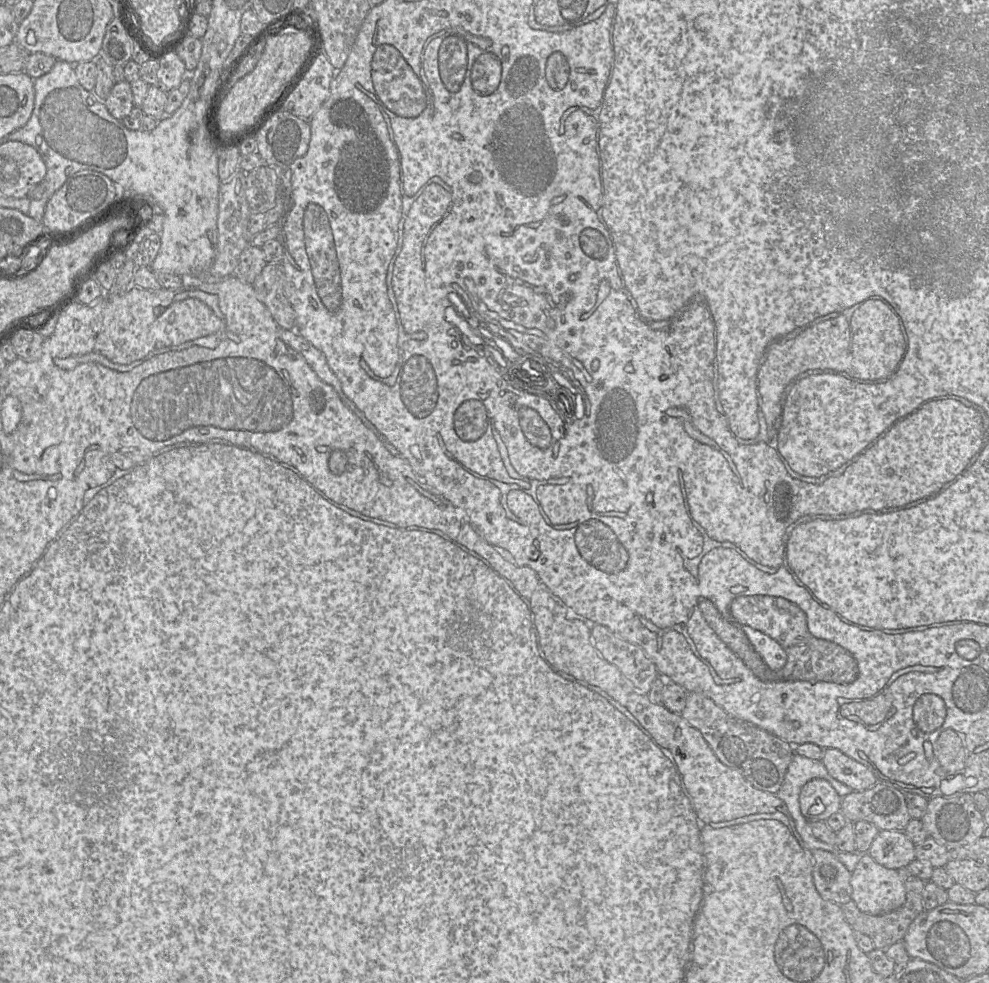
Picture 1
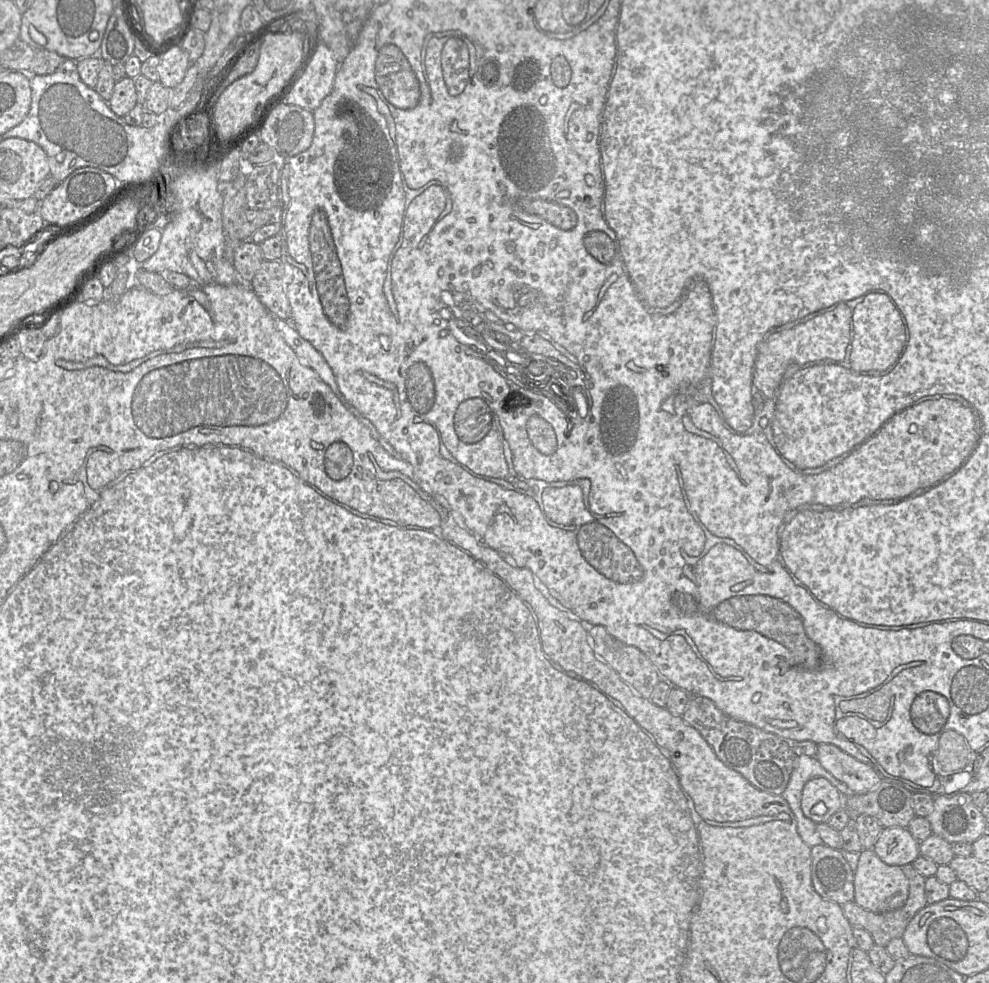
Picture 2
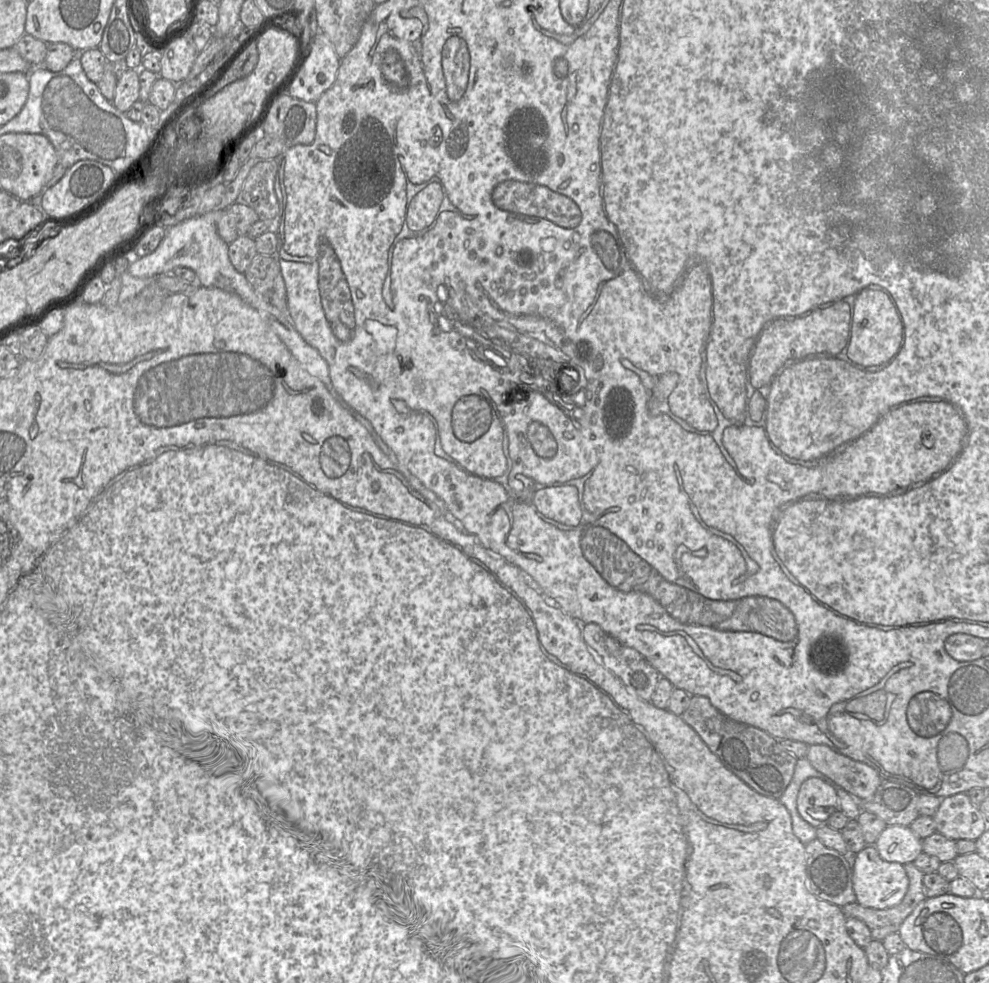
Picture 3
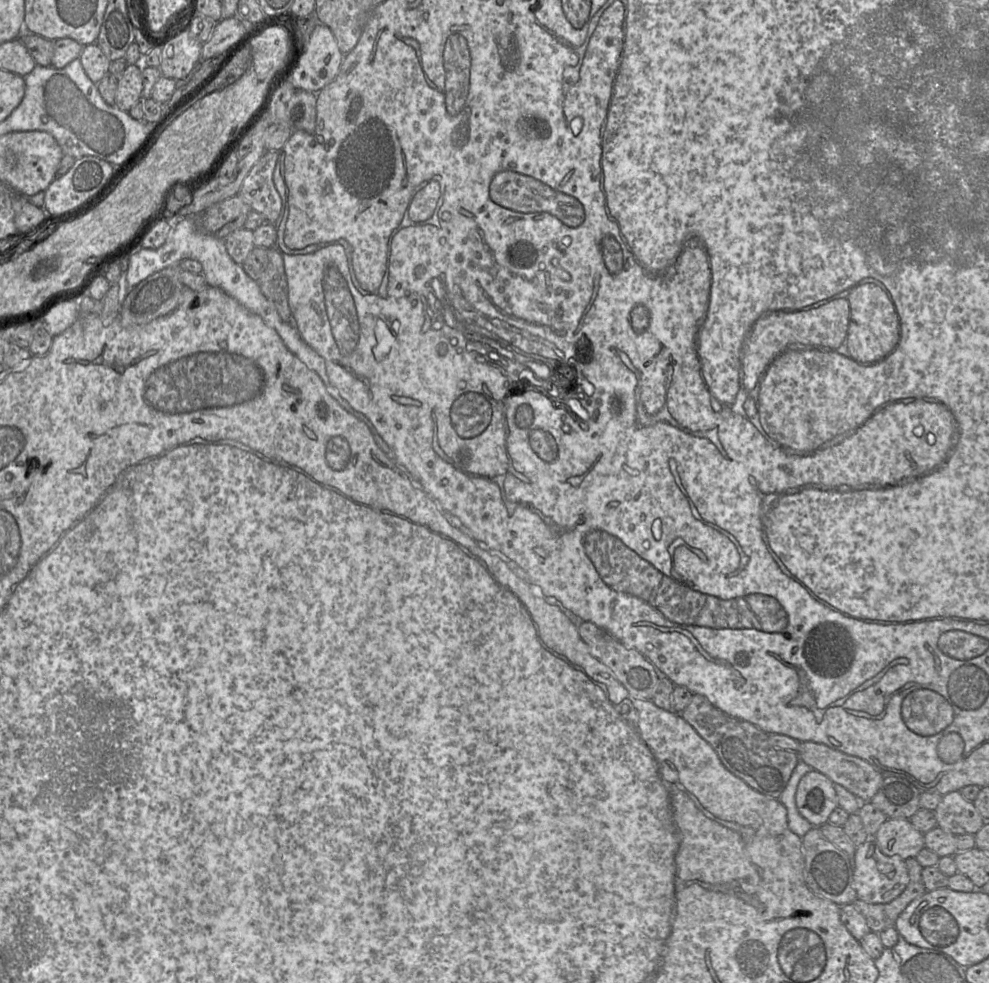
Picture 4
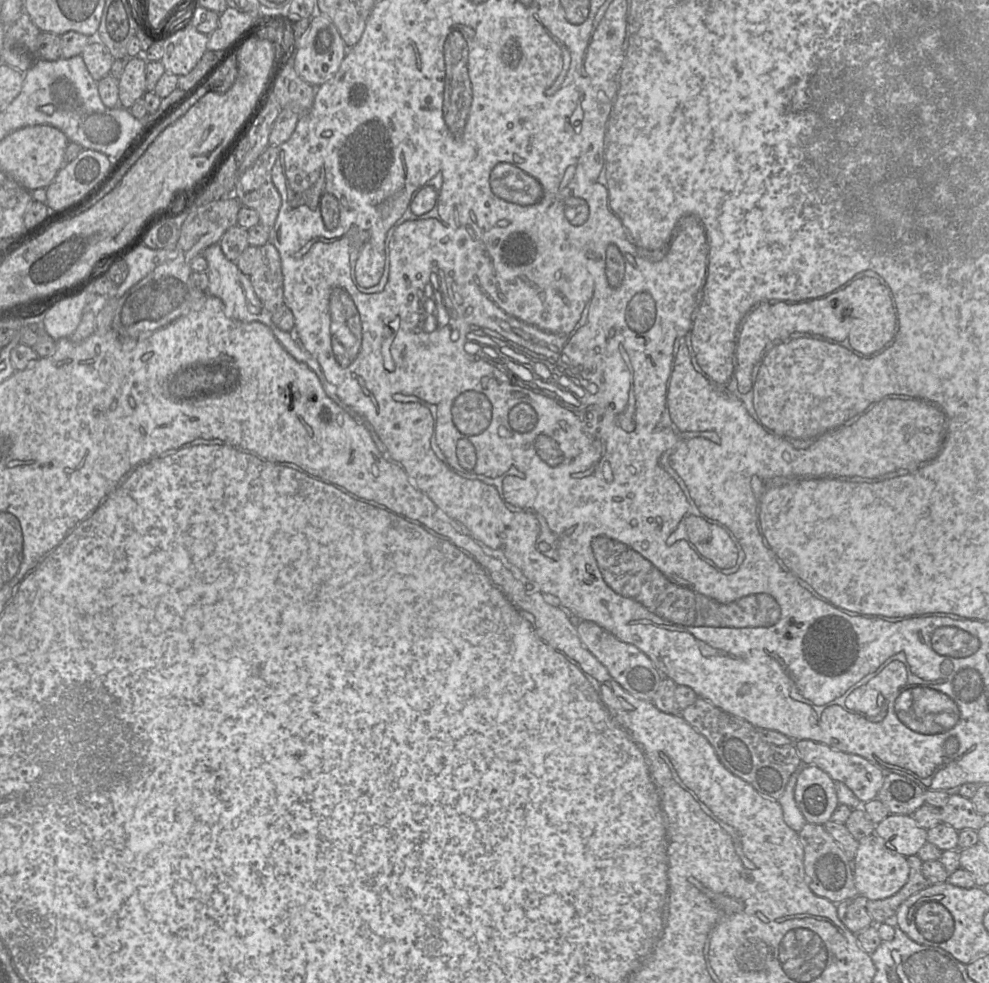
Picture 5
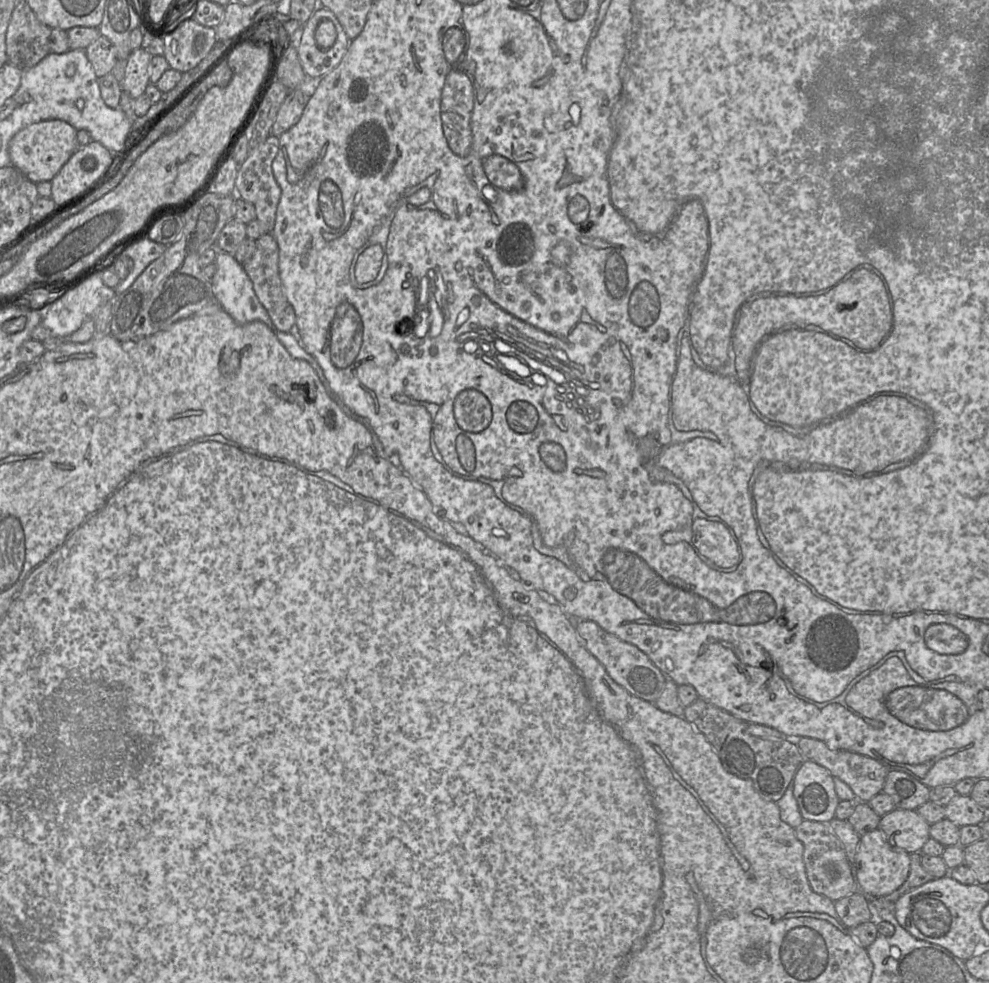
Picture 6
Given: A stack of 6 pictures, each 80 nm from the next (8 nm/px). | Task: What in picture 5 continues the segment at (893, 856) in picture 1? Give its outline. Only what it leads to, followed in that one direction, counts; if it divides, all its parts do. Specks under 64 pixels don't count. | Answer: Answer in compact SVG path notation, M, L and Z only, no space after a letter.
M890 814L875 827L887 849L905 857L917 855L928 843L927 830L920 827L913 816Z

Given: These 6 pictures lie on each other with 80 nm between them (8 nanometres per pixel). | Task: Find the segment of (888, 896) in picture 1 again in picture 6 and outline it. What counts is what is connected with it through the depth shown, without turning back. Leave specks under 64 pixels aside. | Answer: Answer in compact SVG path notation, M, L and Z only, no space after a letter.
M875 829L861 836L853 863L853 876L859 891L868 899L885 897L898 890L907 880L909 871L910 854L891 847L880 829Z

